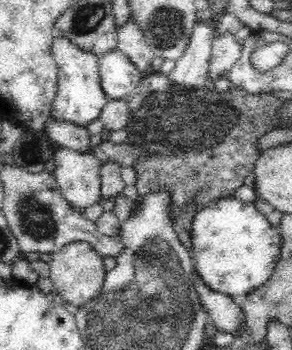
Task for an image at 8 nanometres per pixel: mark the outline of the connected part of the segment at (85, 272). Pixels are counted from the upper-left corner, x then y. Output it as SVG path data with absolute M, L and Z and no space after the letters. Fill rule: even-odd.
M76 241L64 245L59 251L52 253L50 261L50 278L55 289L61 294L63 303L83 307L100 292L106 278L103 260L89 242Z

